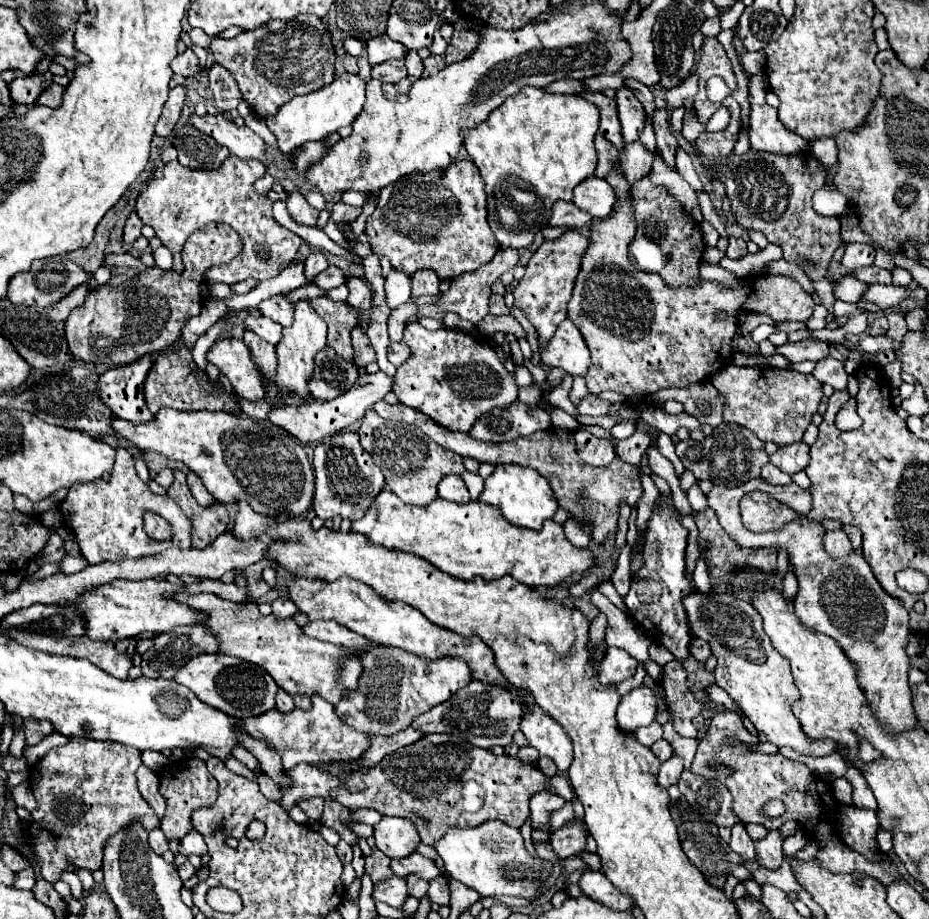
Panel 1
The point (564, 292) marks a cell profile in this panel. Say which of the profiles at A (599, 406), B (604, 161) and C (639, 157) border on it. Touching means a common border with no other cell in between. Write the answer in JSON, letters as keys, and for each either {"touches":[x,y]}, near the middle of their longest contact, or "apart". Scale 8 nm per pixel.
{"A":"apart","B":"apart","C":"apart"}

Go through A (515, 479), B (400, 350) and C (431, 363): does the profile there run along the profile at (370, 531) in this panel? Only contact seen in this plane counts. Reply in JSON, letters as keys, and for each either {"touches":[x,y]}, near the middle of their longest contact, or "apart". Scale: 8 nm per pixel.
{"A":{"touches":[510,521]},"B":"apart","C":"apart"}

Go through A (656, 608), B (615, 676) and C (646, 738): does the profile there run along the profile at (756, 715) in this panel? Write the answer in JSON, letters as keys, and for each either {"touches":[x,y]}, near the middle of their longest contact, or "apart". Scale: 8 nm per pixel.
{"A":{"touches":[686,613]},"B":"apart","C":"apart"}

